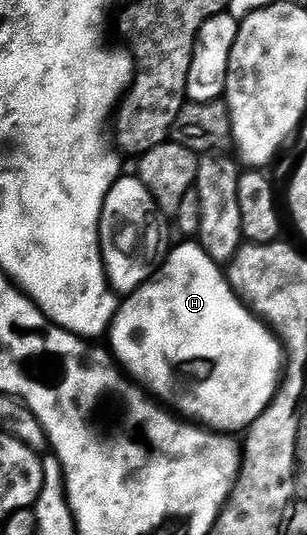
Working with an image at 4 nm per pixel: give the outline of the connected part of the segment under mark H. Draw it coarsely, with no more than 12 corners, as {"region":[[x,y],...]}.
{"region":[[202,244],[121,300],[118,362],[187,420],[245,432],[279,336]]}

